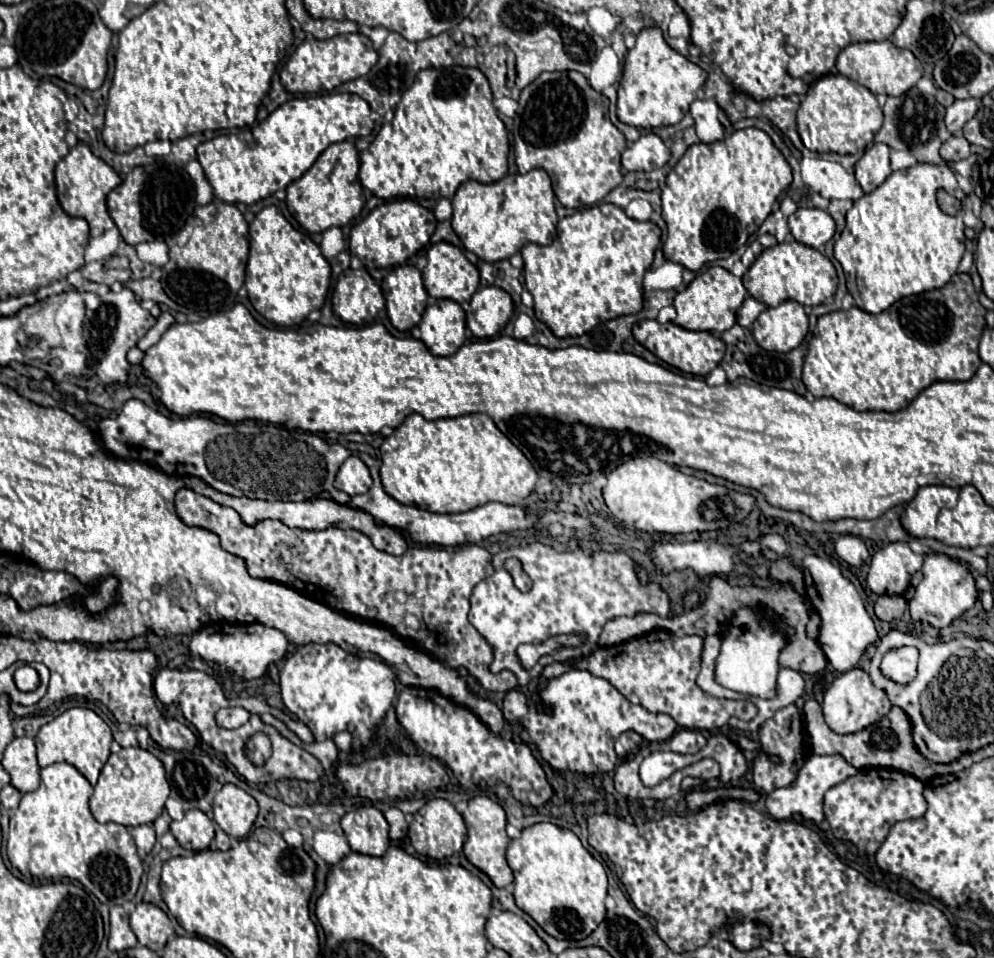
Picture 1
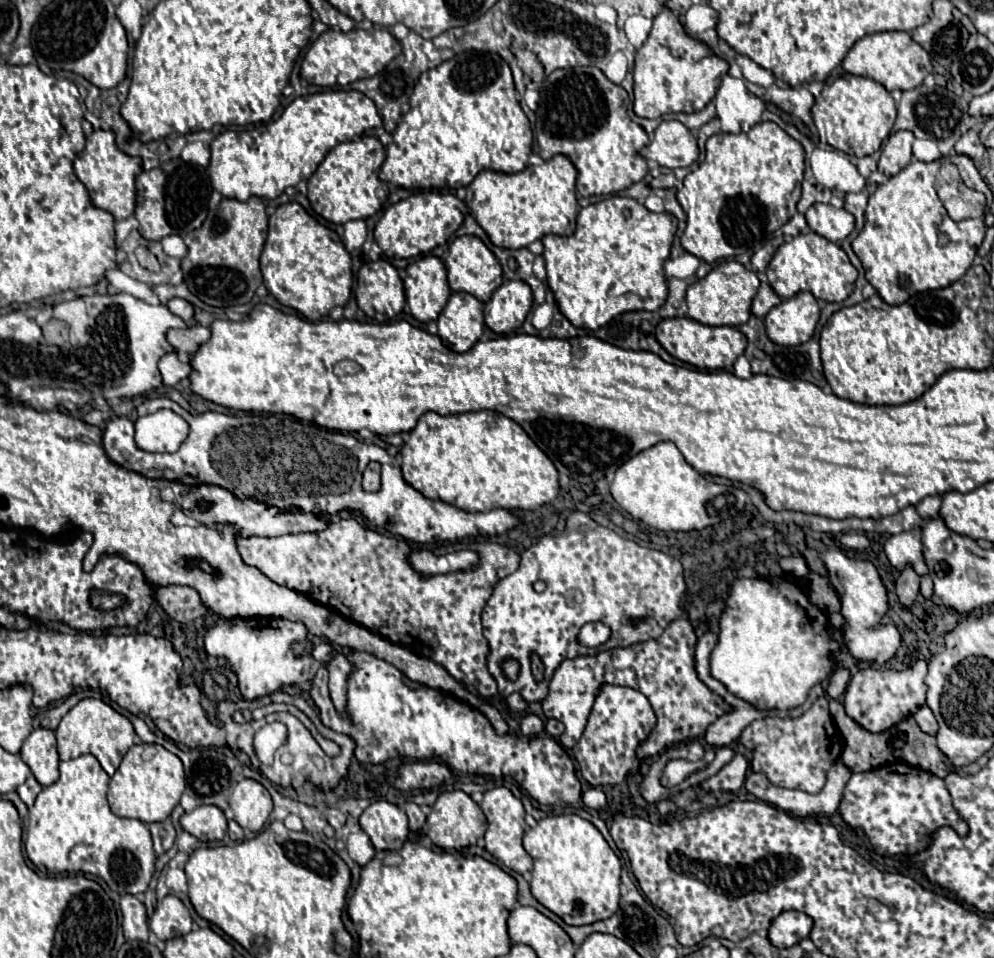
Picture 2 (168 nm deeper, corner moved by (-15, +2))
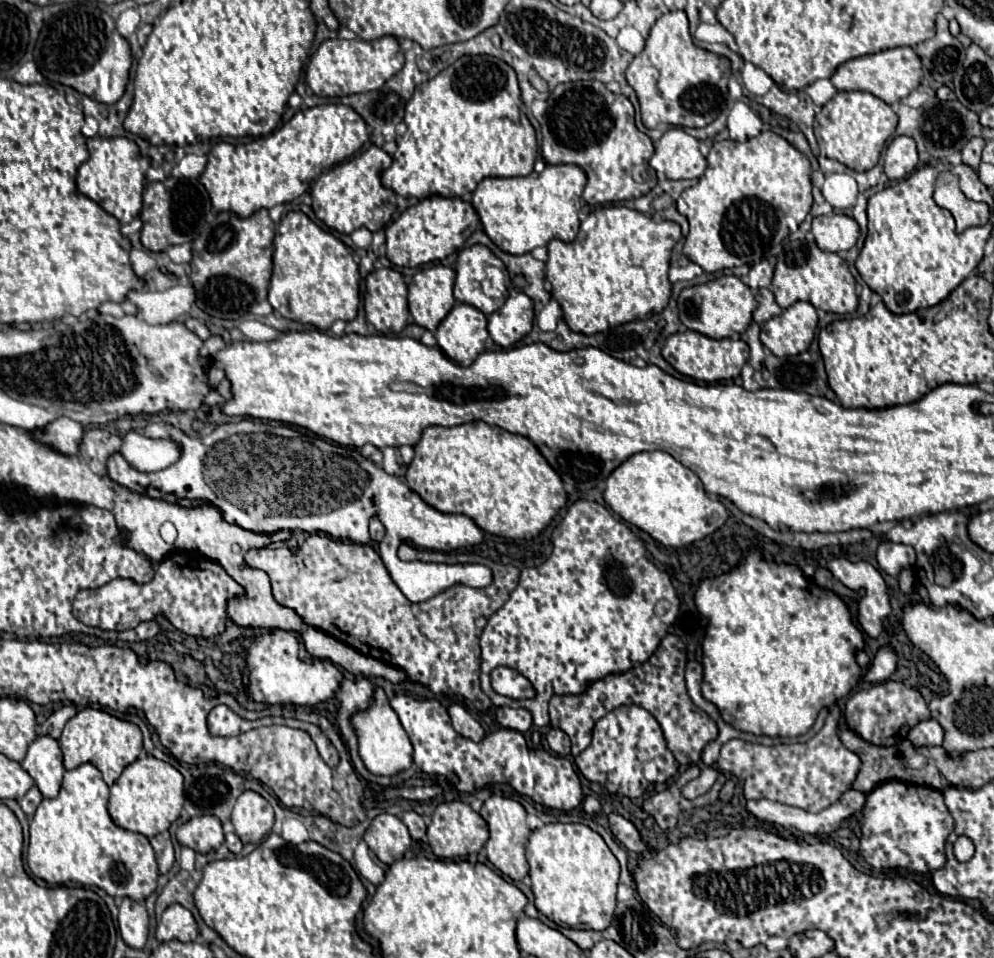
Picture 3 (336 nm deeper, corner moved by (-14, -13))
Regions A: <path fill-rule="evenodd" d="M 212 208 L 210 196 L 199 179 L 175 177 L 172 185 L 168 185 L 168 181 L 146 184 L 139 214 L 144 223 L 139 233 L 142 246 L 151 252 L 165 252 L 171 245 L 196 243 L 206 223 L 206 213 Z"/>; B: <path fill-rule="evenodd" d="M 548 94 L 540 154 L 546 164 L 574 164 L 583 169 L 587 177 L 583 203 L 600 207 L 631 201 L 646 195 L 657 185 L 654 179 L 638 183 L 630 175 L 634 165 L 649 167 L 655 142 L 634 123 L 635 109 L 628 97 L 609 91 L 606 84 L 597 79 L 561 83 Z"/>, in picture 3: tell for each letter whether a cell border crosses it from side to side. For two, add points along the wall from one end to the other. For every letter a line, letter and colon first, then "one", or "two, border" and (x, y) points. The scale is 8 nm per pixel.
A: one
B: one

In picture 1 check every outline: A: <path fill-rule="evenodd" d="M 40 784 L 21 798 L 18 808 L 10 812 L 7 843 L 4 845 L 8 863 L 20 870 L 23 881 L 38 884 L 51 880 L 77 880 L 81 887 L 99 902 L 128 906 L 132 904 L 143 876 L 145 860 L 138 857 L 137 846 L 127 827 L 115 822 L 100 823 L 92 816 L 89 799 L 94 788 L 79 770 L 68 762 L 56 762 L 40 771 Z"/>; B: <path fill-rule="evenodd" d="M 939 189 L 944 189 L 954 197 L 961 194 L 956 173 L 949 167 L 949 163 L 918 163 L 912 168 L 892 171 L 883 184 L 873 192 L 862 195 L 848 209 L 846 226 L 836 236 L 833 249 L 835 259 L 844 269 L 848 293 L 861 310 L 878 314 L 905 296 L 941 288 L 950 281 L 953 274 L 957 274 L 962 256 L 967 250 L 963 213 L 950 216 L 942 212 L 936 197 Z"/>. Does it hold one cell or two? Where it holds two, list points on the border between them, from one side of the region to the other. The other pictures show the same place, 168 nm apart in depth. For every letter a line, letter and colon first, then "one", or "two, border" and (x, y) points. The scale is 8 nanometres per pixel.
A: one
B: one

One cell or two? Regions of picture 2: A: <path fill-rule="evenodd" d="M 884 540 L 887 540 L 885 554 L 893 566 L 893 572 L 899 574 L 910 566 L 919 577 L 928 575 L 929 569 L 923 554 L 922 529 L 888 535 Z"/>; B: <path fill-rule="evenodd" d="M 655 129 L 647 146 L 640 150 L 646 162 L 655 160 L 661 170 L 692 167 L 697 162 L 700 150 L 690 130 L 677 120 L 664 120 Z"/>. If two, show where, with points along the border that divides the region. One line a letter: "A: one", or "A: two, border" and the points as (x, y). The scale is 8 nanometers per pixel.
A: one
B: one

